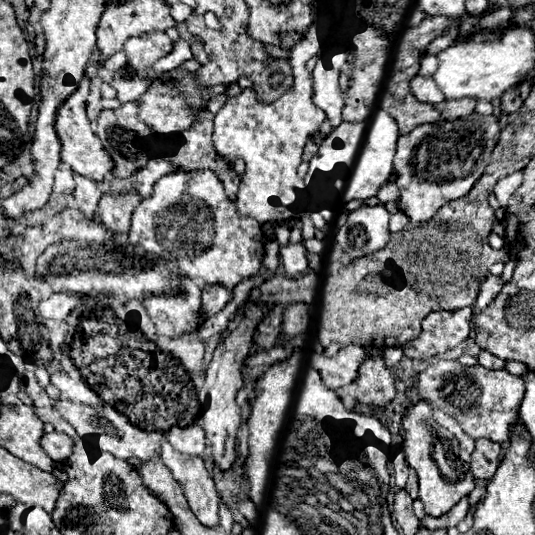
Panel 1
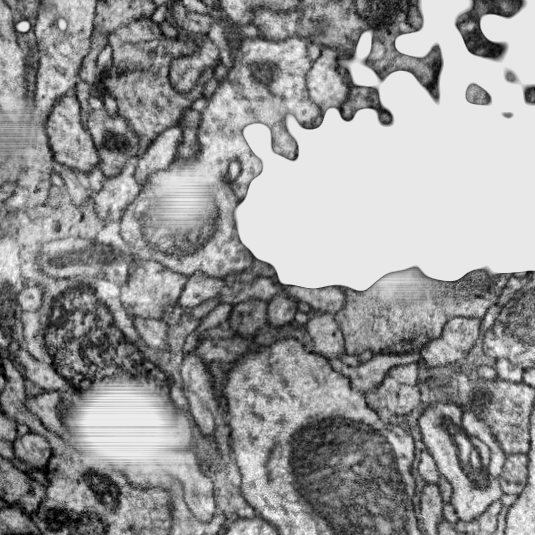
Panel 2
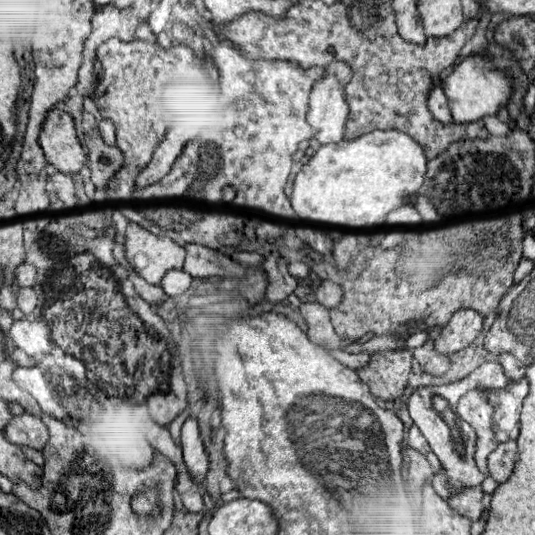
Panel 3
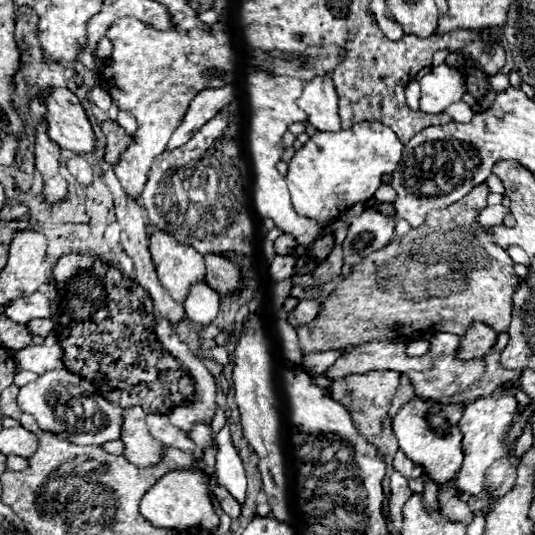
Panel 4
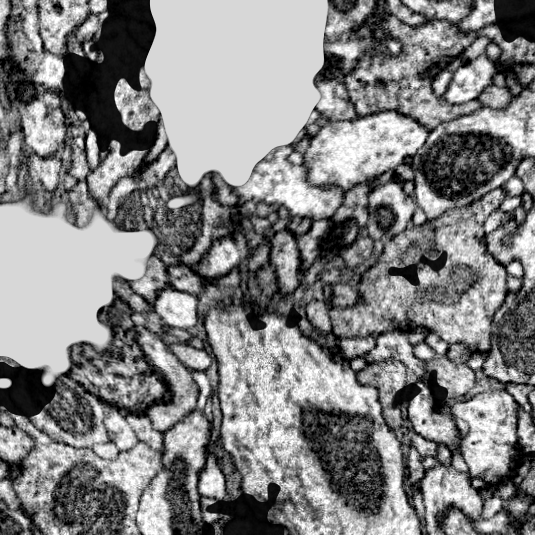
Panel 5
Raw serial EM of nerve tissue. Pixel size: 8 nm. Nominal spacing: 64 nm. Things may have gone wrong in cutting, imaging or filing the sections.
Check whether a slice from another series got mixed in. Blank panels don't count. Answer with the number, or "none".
none

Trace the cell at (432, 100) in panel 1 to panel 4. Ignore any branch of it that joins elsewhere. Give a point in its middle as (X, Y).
(413, 95)

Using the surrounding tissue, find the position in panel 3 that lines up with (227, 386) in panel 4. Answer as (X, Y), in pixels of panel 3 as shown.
(199, 362)

